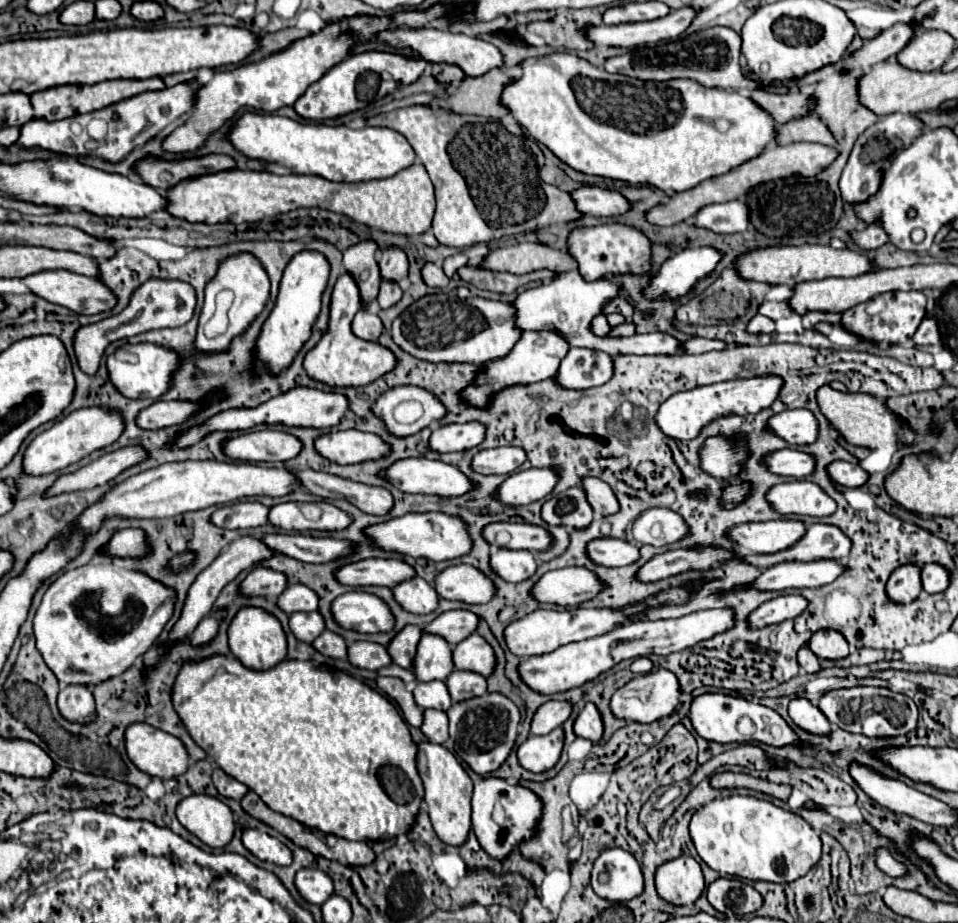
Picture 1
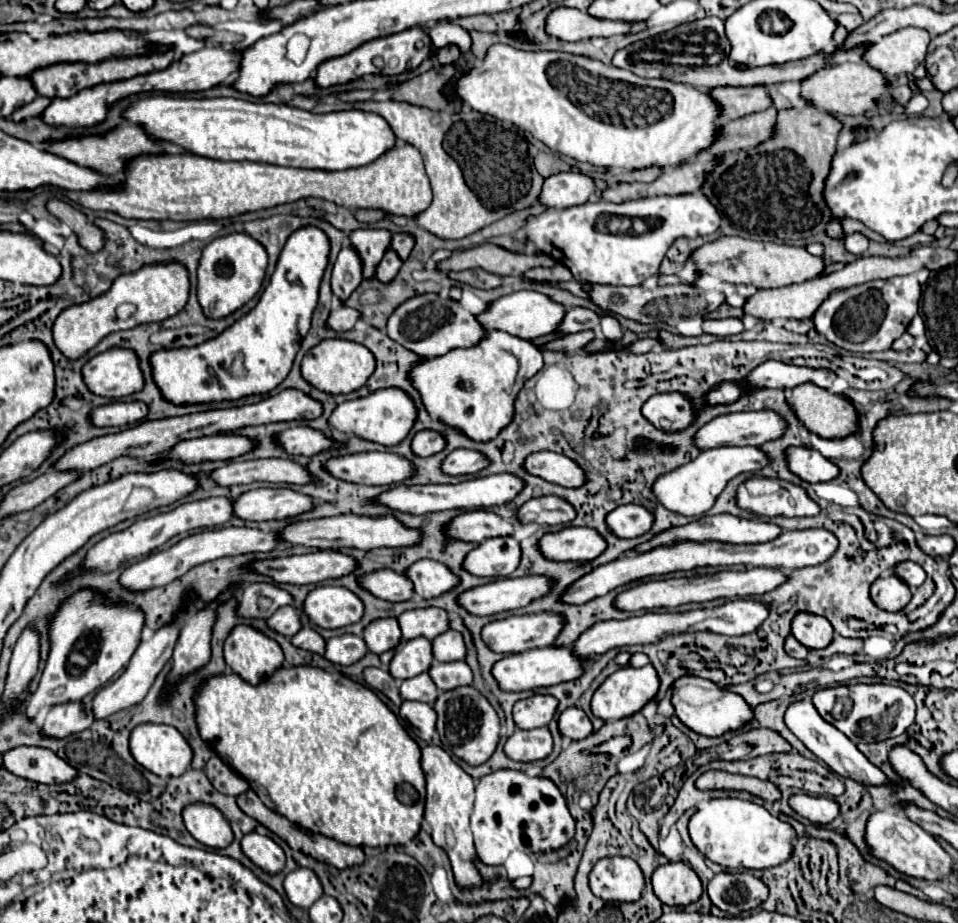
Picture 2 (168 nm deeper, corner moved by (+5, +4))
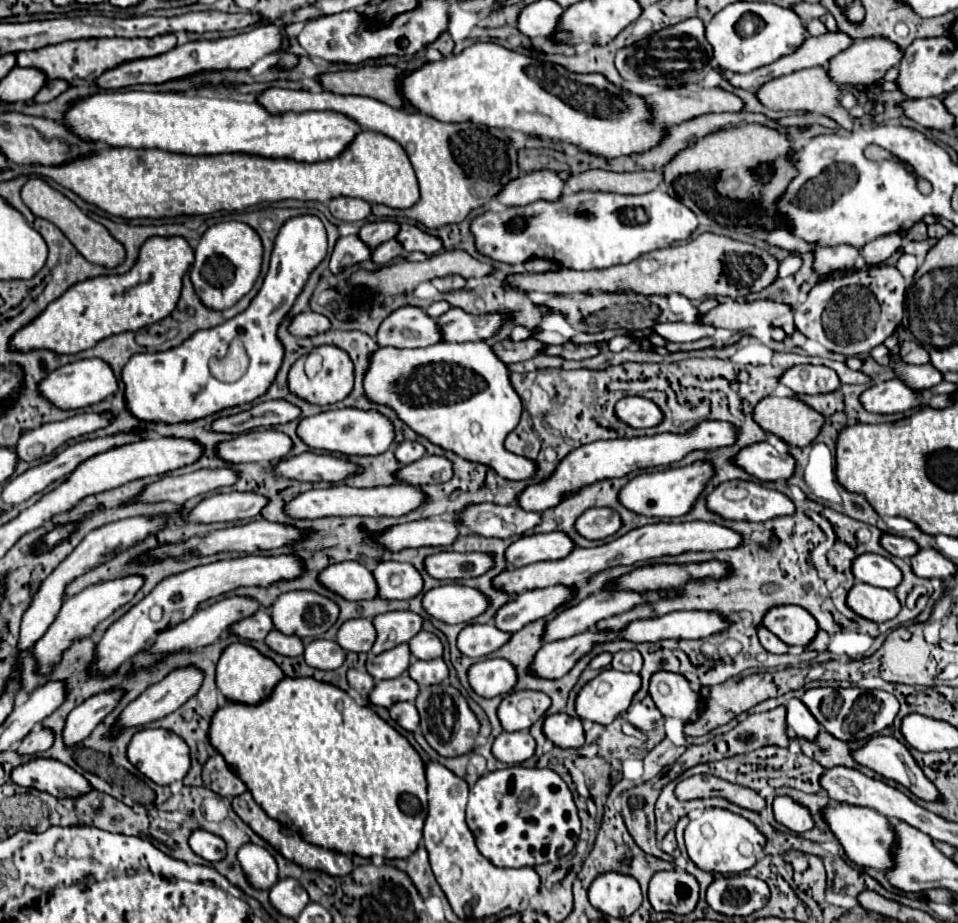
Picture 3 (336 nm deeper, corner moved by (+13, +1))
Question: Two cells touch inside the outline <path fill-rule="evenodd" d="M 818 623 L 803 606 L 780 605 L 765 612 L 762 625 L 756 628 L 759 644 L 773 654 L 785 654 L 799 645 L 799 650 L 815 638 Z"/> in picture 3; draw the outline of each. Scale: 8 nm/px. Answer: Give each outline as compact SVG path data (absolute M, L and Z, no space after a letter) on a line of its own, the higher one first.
M791 604L771 607L765 612L762 624L786 645L792 648L799 645L799 650L809 645L818 630L817 620L809 611Z
M763 624L756 628L756 633L759 644L769 653L785 654L792 651L792 647L786 645L786 643L783 643L779 637L773 635L771 631L768 631Z

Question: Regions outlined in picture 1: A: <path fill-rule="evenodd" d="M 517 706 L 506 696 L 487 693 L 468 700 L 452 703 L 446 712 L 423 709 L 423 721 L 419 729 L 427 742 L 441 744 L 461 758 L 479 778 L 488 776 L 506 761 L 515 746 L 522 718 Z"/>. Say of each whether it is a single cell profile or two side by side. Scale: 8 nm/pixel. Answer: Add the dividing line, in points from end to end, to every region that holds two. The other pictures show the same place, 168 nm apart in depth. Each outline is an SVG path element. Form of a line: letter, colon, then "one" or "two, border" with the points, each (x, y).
A: two, border (446, 712), (448, 736), (443, 745)

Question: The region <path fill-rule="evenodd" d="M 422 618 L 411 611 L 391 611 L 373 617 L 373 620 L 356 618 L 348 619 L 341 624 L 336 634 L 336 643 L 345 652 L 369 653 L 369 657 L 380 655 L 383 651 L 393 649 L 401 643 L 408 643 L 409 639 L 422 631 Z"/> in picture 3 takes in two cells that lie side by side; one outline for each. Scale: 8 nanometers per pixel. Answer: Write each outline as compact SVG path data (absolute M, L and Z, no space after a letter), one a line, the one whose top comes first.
M391 611L373 617L377 637L369 657L380 655L383 651L393 649L401 643L408 643L409 639L422 631L422 618L411 611Z
M348 619L341 624L336 634L336 643L345 652L369 653L377 637L372 620Z

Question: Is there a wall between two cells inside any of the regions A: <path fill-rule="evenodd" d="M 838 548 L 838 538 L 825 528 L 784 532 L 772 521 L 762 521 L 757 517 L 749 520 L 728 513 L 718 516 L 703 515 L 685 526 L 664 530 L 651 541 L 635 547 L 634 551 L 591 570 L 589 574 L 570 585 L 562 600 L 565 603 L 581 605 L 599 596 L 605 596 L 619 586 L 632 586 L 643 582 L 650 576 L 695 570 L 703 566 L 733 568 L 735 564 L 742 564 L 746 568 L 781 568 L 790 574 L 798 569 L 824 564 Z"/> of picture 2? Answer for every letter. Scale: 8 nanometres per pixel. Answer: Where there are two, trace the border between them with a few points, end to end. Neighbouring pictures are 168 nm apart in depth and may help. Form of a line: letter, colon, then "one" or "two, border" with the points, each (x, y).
A: two, border (783, 532), (761, 543), (683, 539), (656, 545), (644, 551), (634, 551)

